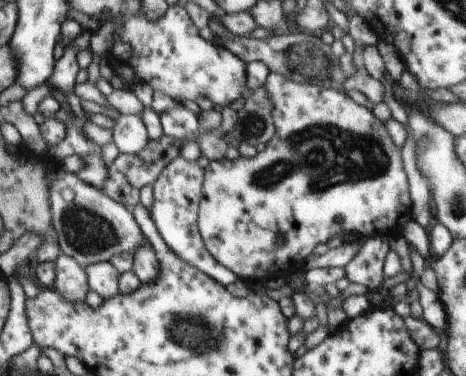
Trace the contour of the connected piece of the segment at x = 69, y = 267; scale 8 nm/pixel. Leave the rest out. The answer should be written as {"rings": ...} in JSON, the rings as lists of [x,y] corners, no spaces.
{"rings":[[[63,252],[56,261],[58,263],[58,282],[55,290],[61,292],[69,302],[88,300],[91,283],[86,267],[73,256]]]}

